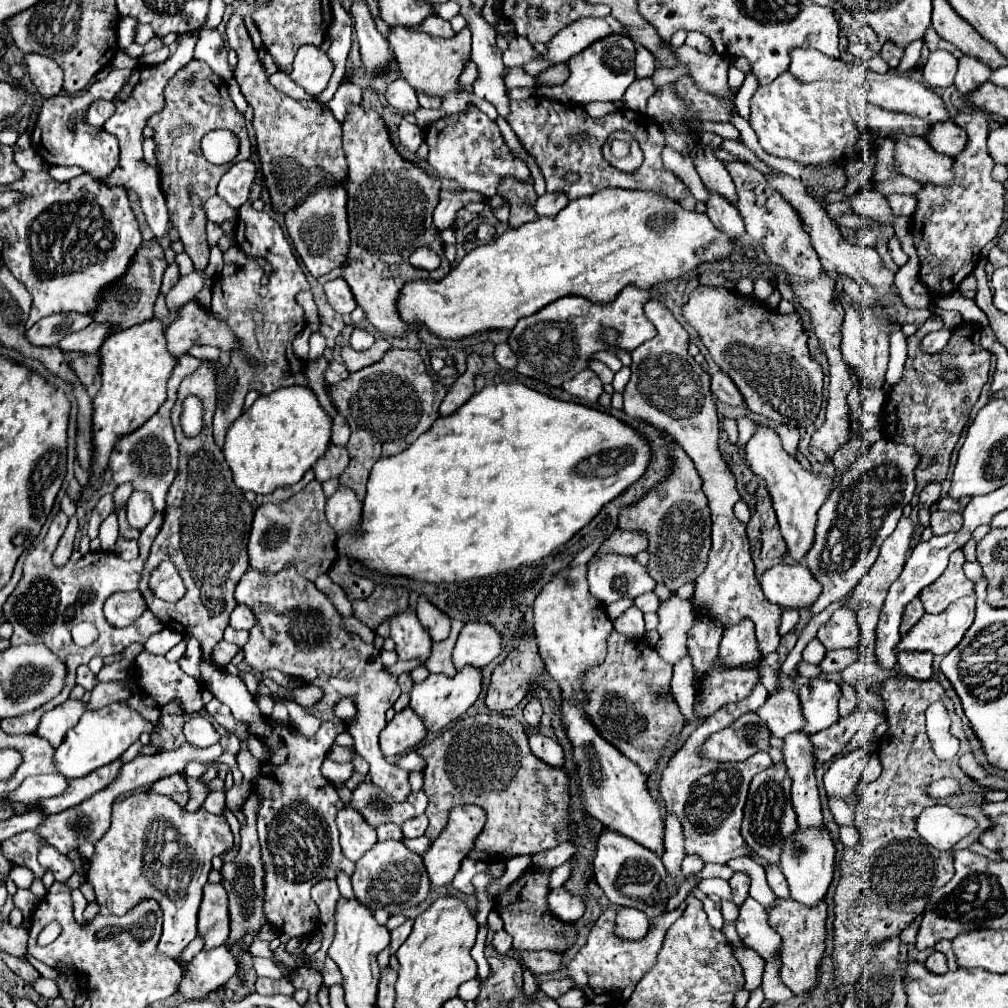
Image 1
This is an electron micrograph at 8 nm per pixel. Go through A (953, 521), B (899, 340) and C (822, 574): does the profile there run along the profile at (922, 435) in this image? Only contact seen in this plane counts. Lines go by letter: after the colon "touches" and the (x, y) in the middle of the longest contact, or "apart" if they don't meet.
A: apart
B: touches (903, 366)
C: touches (917, 454)

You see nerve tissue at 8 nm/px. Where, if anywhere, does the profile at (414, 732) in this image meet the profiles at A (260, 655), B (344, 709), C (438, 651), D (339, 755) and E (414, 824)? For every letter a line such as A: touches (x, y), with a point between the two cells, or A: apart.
A: touches (379, 743)
B: apart
C: apart
D: apart
E: apart

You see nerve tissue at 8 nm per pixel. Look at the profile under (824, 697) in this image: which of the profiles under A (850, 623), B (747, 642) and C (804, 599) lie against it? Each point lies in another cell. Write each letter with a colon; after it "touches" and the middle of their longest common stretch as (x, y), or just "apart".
A: apart
B: apart
C: apart

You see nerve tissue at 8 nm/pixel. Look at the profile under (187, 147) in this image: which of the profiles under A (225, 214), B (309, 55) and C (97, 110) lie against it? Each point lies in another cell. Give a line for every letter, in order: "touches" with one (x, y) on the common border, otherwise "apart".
A: touches (204, 206)
B: apart
C: apart

